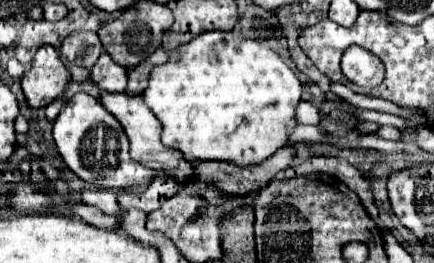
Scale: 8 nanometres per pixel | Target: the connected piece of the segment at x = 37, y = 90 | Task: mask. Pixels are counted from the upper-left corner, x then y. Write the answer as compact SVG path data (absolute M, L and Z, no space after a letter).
M40 46L32 68L22 76L22 92L30 108L44 108L64 94L68 80L70 72L62 64L58 52L52 46Z

